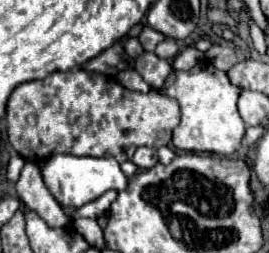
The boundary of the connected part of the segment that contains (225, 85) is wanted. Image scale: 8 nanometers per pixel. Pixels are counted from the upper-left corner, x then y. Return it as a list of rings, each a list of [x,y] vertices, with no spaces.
[[[207,59],[187,71],[175,71],[171,85],[161,89],[163,95],[177,99],[181,107],[181,123],[173,131],[173,145],[183,151],[205,151],[217,155],[233,155],[241,147],[245,123],[237,111],[241,89],[233,85],[225,71],[215,69]]]

